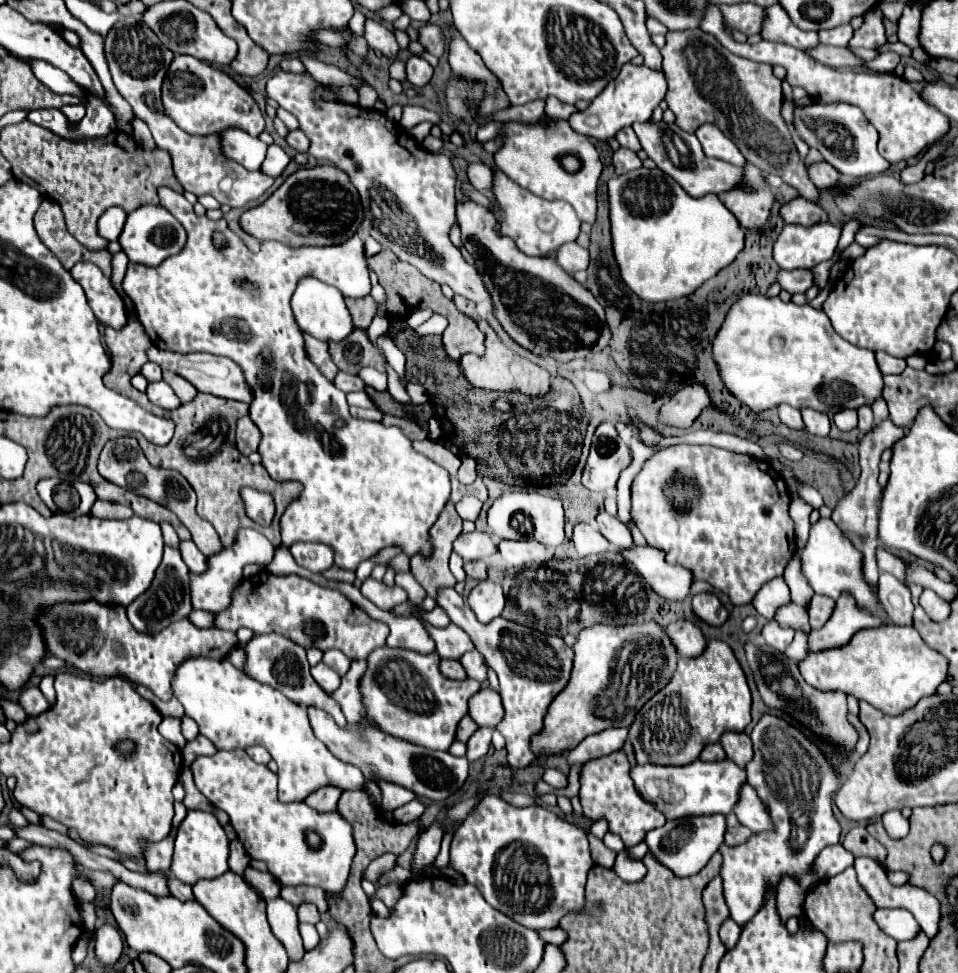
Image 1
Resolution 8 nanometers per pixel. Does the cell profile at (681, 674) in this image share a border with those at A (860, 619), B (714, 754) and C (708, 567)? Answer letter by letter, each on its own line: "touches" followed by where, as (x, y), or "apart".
A: apart
B: touches (705, 746)
C: apart

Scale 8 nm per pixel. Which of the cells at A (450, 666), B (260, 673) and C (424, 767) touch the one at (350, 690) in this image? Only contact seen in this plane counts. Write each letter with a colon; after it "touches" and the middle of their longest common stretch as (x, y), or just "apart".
A: apart
B: touches (340, 707)
C: touches (356, 723)

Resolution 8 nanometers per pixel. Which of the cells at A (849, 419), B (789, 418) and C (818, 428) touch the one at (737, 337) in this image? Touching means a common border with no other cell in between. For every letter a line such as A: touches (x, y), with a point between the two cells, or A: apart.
A: touches (843, 409)
B: touches (790, 405)
C: touches (818, 412)

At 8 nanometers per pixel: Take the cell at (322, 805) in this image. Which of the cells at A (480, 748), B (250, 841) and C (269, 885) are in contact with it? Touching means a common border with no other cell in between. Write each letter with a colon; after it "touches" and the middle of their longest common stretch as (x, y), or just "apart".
A: apart
B: touches (317, 810)
C: apart

